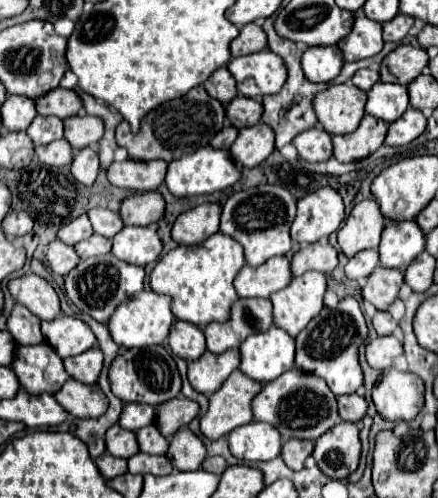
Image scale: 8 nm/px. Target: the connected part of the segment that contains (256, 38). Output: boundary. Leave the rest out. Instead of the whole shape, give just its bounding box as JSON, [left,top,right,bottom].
[230,23,268,57]

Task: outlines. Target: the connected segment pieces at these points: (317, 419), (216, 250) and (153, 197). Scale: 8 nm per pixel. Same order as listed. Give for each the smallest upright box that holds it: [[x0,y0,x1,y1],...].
[[252,367,342,441],[150,233,244,327],[120,193,166,225]]

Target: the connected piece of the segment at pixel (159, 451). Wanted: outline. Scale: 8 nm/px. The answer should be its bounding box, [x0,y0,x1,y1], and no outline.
[136,425,170,455]

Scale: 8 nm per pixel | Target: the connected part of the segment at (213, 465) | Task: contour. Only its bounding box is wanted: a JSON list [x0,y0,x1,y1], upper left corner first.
[202,457,228,475]

